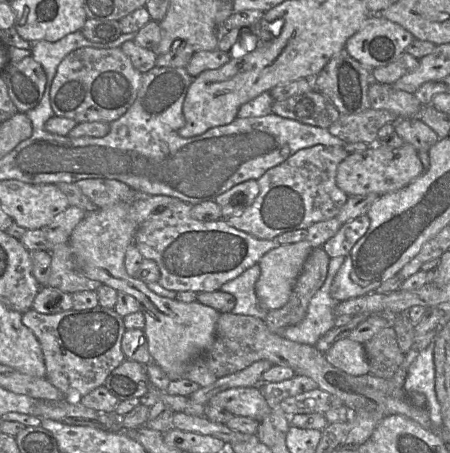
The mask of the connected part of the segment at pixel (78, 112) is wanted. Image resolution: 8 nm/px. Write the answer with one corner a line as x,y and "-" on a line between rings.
83,47
69,53
59,64
50,88
50,104
55,115
77,123
111,123
133,104
141,83
142,73
134,68
121,47

